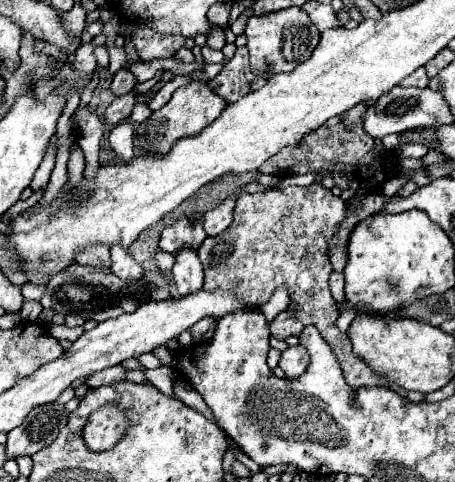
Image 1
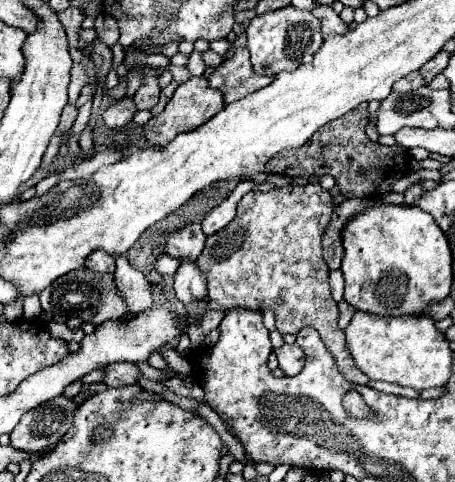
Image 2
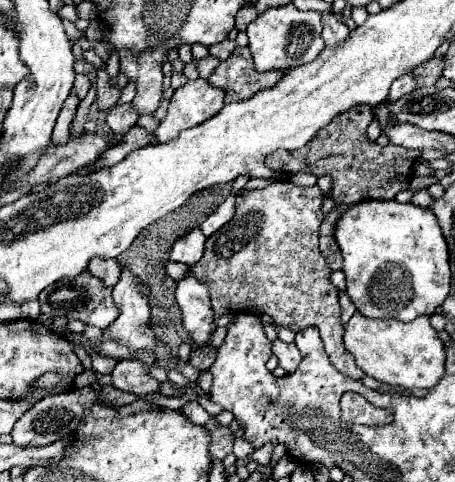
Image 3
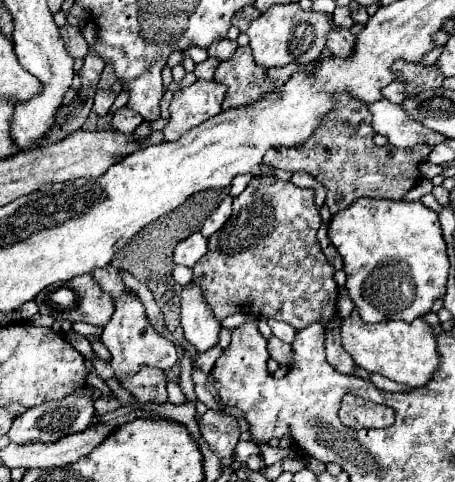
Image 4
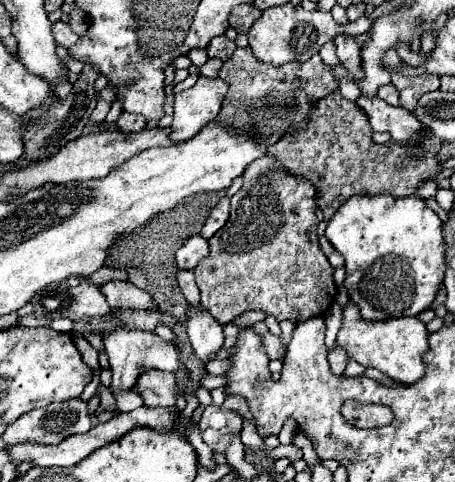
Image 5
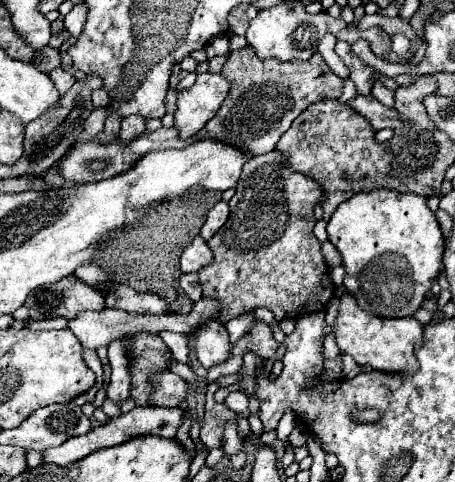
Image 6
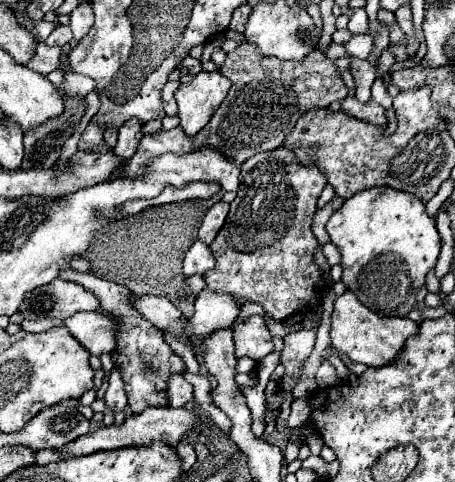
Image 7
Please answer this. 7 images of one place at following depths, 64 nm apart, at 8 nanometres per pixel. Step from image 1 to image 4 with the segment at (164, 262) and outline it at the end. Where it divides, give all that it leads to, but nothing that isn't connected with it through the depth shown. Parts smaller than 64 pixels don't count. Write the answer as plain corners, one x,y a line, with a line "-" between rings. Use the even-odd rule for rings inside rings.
174,266
174,268
172,268
172,278
174,278
180,286
190,284
190,280
192,280
192,270
186,268
186,266

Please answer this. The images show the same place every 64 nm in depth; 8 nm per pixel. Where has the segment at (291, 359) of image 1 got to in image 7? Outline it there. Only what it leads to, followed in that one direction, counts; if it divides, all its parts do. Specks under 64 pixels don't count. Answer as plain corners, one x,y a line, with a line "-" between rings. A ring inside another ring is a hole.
250,316
246,322
240,322
234,332
235,356
248,356
252,360
262,360
274,352
272,334
264,324
262,316

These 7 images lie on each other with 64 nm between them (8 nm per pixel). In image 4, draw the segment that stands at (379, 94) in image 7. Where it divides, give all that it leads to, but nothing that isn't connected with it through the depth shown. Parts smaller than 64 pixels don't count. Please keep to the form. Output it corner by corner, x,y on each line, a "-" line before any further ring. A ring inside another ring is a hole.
394,80
392,84
388,84
388,88
384,88
384,98
388,98
392,104
400,104
406,96
406,84
400,80

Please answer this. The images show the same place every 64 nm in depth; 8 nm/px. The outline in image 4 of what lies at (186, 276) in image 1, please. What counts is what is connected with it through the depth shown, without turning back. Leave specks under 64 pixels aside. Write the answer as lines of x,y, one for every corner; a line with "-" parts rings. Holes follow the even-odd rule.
194,282
182,288
180,306
182,306
180,316
182,316
182,328
186,340
198,352
206,352
208,348
216,346
220,322
214,318
204,292

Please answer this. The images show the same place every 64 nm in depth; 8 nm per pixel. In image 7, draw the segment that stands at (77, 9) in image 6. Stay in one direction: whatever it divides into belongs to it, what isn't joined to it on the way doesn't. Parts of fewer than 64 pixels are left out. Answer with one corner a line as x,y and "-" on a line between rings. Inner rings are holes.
89,3
79,4
70,14
69,27
73,34
73,39
81,40
88,30
90,30
94,21
94,14

